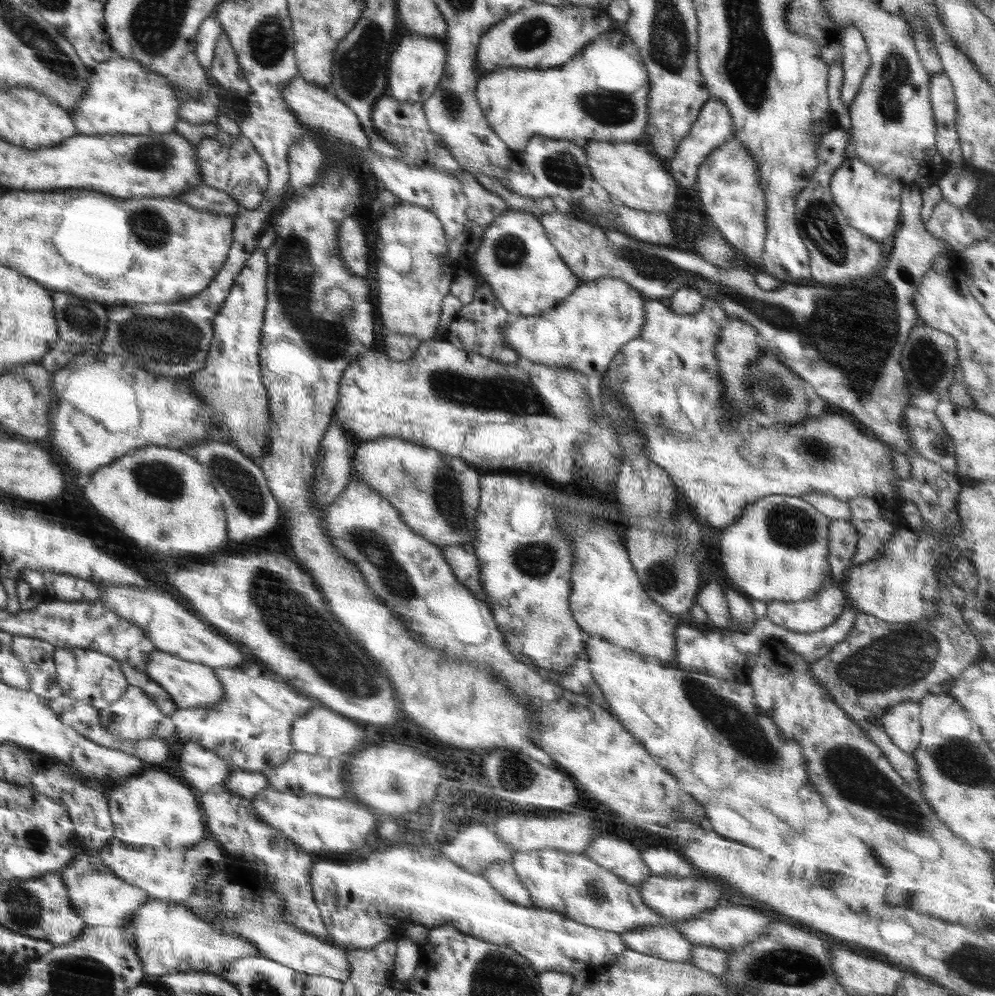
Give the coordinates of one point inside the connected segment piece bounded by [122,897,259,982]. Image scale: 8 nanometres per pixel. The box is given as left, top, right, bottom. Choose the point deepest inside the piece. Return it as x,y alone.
169,938

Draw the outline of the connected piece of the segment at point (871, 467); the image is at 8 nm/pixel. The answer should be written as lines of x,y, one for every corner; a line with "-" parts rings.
645,298
645,312
646,312
646,325
640,332
638,338
626,342
625,346
621,349
621,352
608,364
606,372
604,372
603,378
599,381
598,390
604,387
606,389
612,389
616,399
624,401
626,405
626,411
632,413
633,418
637,421
640,433
644,435
644,452
654,463
658,464
658,467
662,467
674,484
681,502
685,502
688,506
692,507
696,511
696,515
700,518
704,518
706,522
709,522
716,528
726,528
730,524
734,524
742,512
746,510
746,506
754,504
756,500
764,498
764,496
770,496
774,494
790,495
790,496
804,496
804,494
810,494
810,492
818,492
818,494
830,494
830,496
836,496
842,500
847,501
848,498
858,498
858,496
866,496
870,500
879,506
886,506
890,504
892,511
900,511
904,506
905,498
900,496
898,488
894,485
894,478
898,478
898,474
892,467
892,447
886,445
883,441
878,439
875,435
870,435
867,429
852,417
846,414
832,414
828,412
828,409
822,413
820,418
808,418
804,424
798,424
798,426
790,426
786,428
785,424
764,425
760,419
752,417
741,417
740,419
728,419
724,414
724,399
726,399
726,388
722,392
722,382
718,382
718,363
715,360
713,349
714,343
718,340
718,333
722,322
725,318
728,318
726,312
722,306
715,302
712,298
705,298
705,304
702,306
700,312
694,315
680,315
672,312
670,308
664,306
658,299

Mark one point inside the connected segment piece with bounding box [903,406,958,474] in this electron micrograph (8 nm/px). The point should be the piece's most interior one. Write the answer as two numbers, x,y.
927,436

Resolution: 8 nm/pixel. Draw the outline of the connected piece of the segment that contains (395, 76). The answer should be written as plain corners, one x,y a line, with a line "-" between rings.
406,34
402,36
402,44
392,56
392,67
387,82
387,91
396,100
409,103
422,103
441,84
446,70
446,46
442,39
424,35

